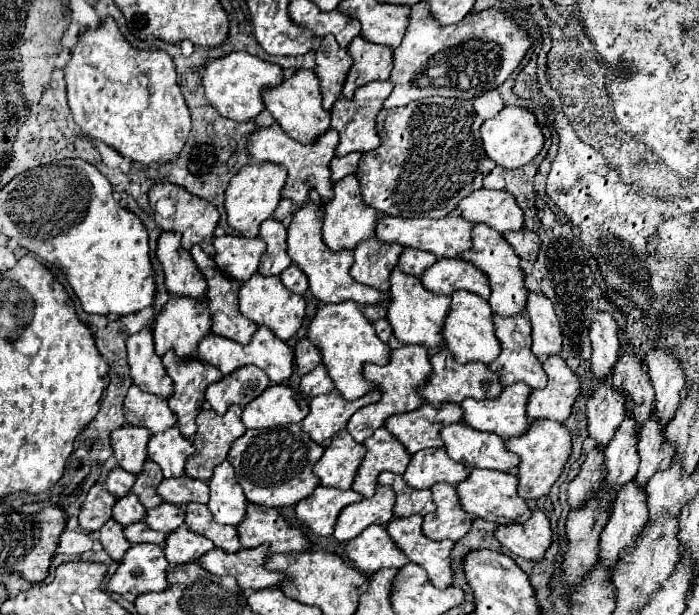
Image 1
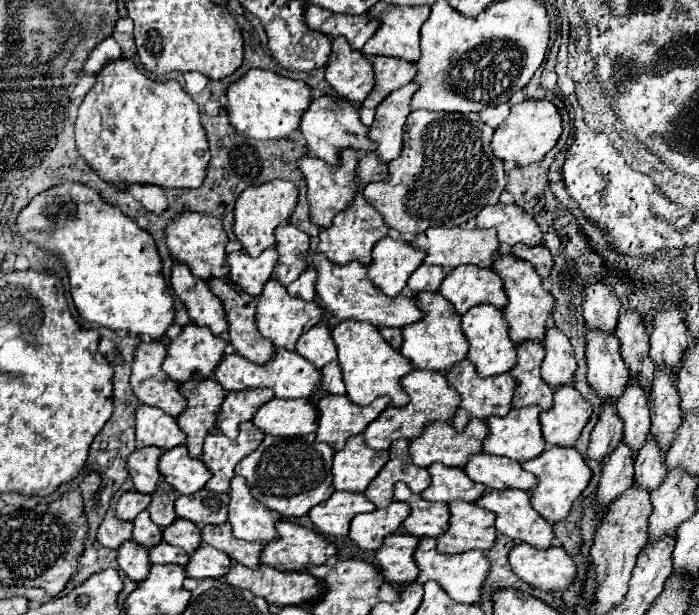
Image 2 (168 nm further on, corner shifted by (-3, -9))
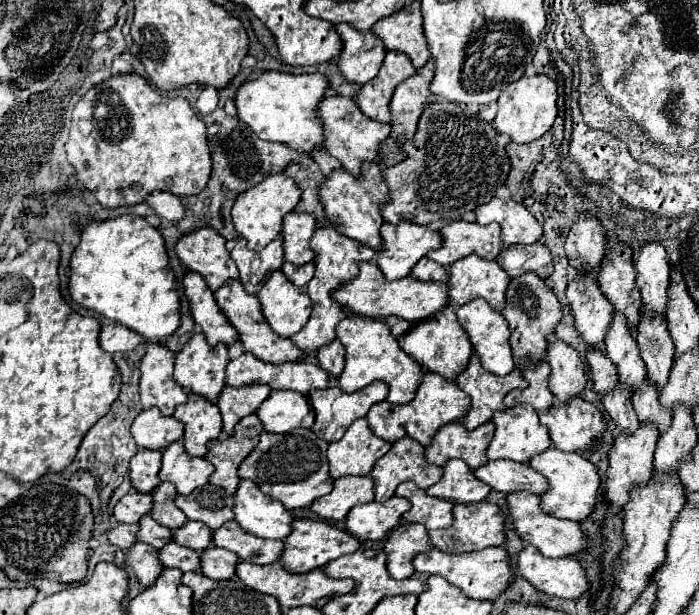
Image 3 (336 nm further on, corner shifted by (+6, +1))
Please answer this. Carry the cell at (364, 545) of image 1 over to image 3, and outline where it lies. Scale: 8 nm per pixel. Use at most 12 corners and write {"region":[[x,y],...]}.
{"region":[[423,524],[397,526],[387,542],[389,574],[415,574],[413,558],[431,550]]}

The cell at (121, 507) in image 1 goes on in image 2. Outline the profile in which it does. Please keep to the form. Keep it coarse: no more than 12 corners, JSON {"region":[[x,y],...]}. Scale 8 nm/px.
{"region":[[146,510],[132,520],[132,538],[146,548],[160,544],[162,530]]}

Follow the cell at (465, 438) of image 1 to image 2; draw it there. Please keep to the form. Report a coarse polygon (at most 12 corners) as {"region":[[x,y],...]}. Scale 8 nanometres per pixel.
{"region":[[472,454],[464,472],[486,488],[532,490],[536,476],[506,456]]}

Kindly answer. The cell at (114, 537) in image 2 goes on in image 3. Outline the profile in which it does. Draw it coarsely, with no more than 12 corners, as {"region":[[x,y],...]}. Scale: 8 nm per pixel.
{"region":[[117,524],[107,538],[121,550],[137,542],[135,524]]}

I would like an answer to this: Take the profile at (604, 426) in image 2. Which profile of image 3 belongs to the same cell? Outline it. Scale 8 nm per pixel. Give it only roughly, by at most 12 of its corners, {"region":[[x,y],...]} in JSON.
{"region":[[587,346],[589,376],[603,398],[617,382],[615,364]]}

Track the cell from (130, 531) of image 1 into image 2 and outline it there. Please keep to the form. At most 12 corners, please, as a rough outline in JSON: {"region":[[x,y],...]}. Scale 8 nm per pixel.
{"region":[[168,542],[150,548],[152,564],[188,562],[188,552]]}

